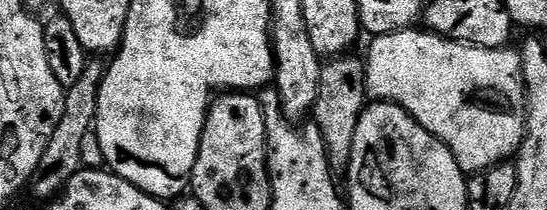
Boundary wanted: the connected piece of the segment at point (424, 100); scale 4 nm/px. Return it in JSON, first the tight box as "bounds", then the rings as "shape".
{"bounds":[366,29,526,173],"shape":[[[409,29],[406,31],[395,31],[389,35],[377,35],[371,40],[366,54],[366,66],[368,69],[368,93],[373,100],[391,101],[400,107],[405,107],[421,125],[434,137],[438,137],[454,153],[454,157],[460,162],[460,168],[466,173],[486,171],[497,163],[511,160],[519,151],[526,132],[526,94],[524,87],[524,73],[520,52],[508,47],[498,49],[486,49],[485,47],[474,47],[470,43],[458,43],[450,39],[444,39],[440,35],[433,35],[427,30]]]}

